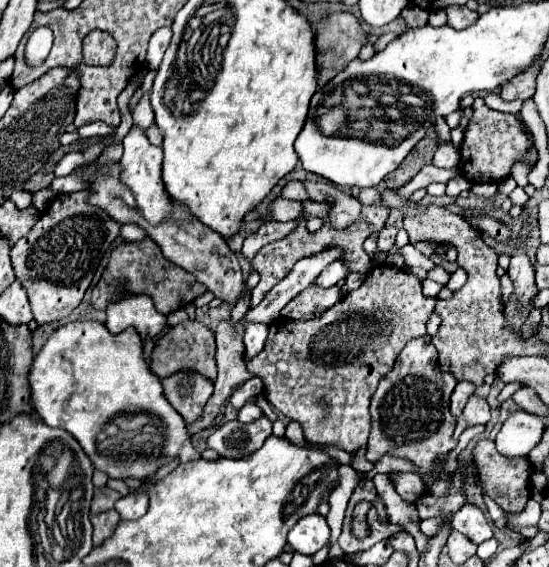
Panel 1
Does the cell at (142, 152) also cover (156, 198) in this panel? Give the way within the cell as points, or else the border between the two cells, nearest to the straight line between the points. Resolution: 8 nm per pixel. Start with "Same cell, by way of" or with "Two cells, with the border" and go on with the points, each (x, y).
Same cell, by way of (154, 175), (154, 187)

